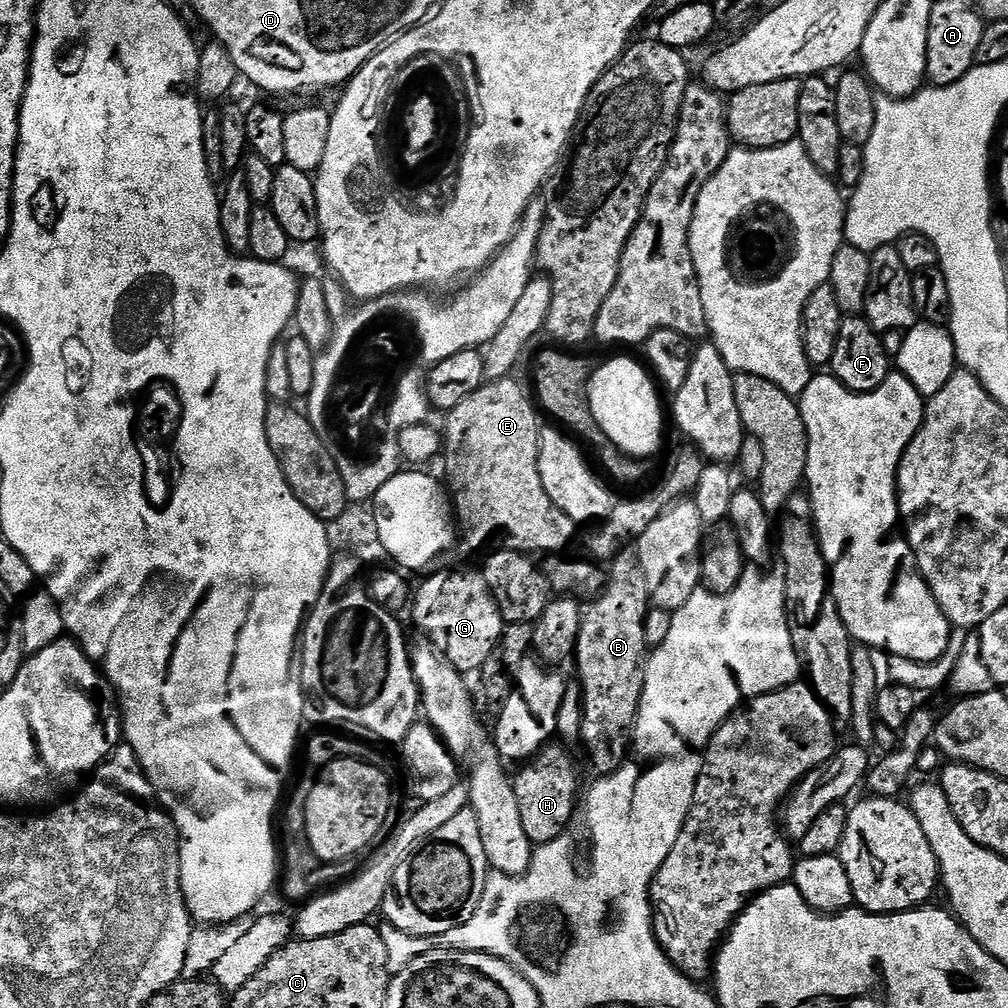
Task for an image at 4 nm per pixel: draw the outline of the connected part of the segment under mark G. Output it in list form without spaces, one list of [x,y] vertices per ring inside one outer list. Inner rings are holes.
[[[433,571],[420,584],[420,589],[415,589],[414,599],[410,604],[412,620],[421,628],[423,639],[428,640],[434,647],[440,649],[442,655],[452,663],[462,674],[479,673],[481,666],[494,654],[498,642],[502,638],[506,627],[504,616],[500,612],[498,602],[490,594],[483,575],[476,572],[436,572]]]

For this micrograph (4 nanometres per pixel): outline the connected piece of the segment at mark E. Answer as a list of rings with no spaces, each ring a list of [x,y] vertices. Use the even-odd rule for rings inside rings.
[[[516,378],[494,380],[474,390],[470,398],[462,398],[458,406],[447,409],[445,416],[448,417],[442,427],[443,479],[450,493],[459,539],[463,543],[465,540],[472,548],[525,554],[560,554],[565,551],[563,548],[571,546],[578,532],[576,523],[562,510],[558,510],[558,506],[554,506],[550,494],[546,494],[546,486],[542,486],[542,474],[538,470],[541,413],[533,397],[529,393],[528,396]]]

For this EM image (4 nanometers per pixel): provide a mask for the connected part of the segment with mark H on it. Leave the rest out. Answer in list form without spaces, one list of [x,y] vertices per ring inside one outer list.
[[[545,746],[537,756],[525,763],[514,776],[514,794],[518,798],[518,815],[522,817],[522,830],[534,846],[554,842],[569,830],[572,811],[576,808],[576,764],[564,748]]]

